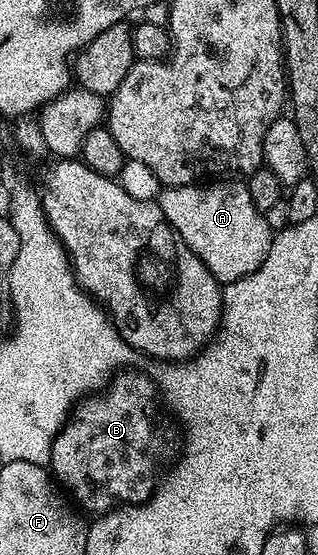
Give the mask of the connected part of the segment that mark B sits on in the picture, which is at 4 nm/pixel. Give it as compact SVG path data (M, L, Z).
M121 371L114 376L113 380L105 386L104 389L78 400L73 406L69 420L65 422L64 427L59 430L57 437L53 441L53 446L49 452L48 468L51 470L52 476L67 490L68 496L72 498L78 506L82 505L85 509L90 509L93 515L107 513L111 509L118 508L123 505L139 505L149 500L153 496L154 489L159 484L159 473L157 477L157 401L159 405L159 394L156 385L153 384L152 376L141 373L129 373L133 371Z

